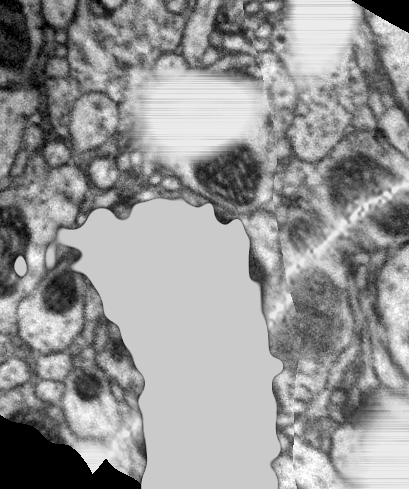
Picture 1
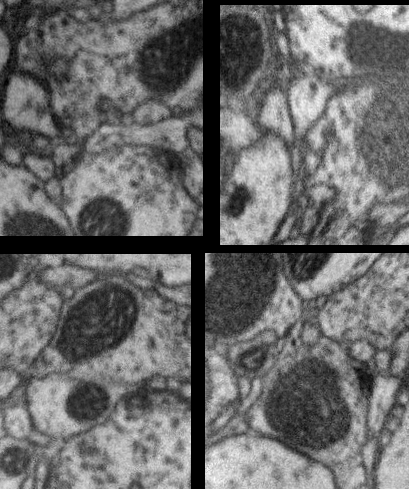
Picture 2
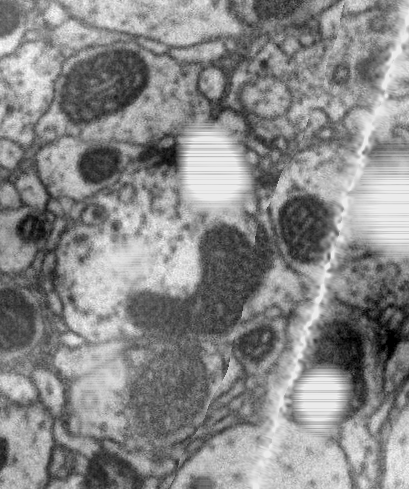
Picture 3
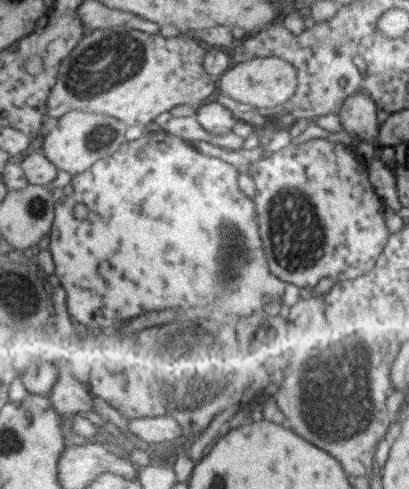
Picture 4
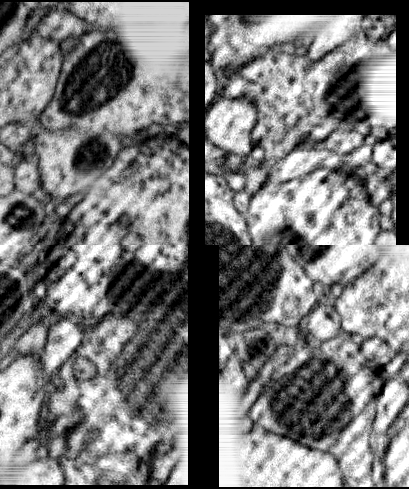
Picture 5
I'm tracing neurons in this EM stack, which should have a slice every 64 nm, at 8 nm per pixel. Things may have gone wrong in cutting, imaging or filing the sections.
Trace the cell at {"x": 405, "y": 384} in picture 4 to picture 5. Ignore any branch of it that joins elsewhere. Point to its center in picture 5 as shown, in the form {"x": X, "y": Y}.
{"x": 393, "y": 396}

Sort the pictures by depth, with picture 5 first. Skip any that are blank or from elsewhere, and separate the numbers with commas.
5, 2, 3, 1, 4

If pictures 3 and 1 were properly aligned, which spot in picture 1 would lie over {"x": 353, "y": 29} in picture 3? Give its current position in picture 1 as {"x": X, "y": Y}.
{"x": 90, "y": 31}

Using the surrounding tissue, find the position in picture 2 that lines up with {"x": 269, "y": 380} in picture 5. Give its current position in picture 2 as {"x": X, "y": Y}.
{"x": 259, "y": 387}

